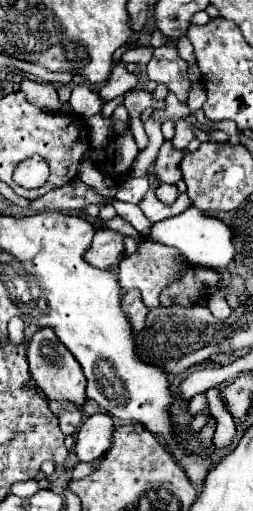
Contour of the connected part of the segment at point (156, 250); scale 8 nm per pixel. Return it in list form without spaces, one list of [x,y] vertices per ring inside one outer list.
[[[143,241],[133,255],[121,261],[119,265],[119,283],[125,291],[129,289],[139,289],[143,295],[143,301],[149,309],[159,307],[159,295],[177,279],[177,273],[181,273],[181,265],[185,265],[187,259],[177,253],[177,249],[167,247],[167,245],[157,245],[153,241]]]

